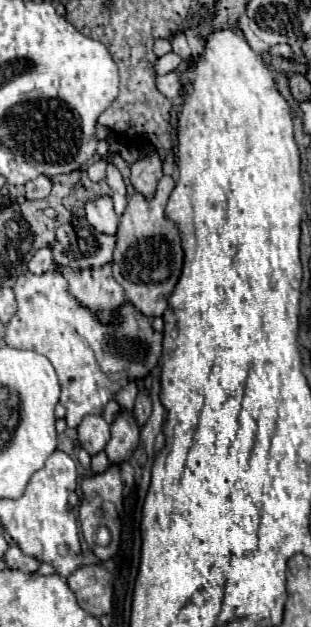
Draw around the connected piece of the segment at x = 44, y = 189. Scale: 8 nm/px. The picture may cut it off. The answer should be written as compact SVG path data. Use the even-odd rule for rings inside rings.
M38 176L30 182L26 182L26 198L28 200L38 200L38 198L46 198L52 190L52 180L48 176Z

